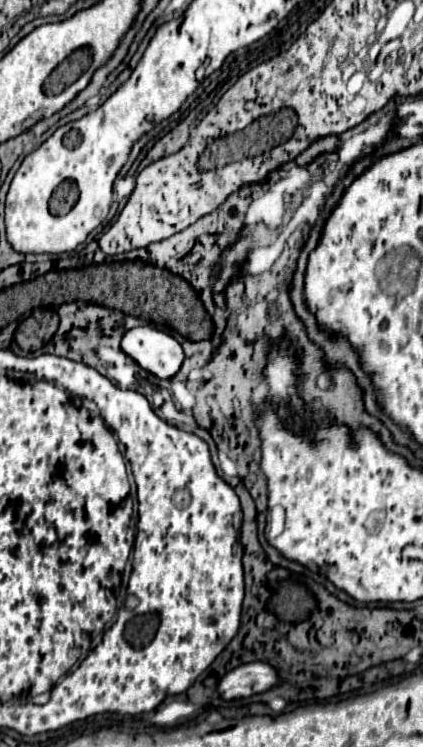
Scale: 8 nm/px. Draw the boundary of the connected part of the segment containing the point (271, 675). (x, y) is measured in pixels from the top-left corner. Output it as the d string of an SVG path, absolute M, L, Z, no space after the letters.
M262 661L246 663L230 673L224 675L224 679L218 683L218 693L222 699L238 699L238 697L250 697L256 693L264 693L280 683L278 671Z

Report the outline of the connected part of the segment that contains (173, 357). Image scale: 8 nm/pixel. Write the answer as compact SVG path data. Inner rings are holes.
M154 327L130 329L122 337L122 351L158 379L172 379L185 359L180 343L170 333Z

